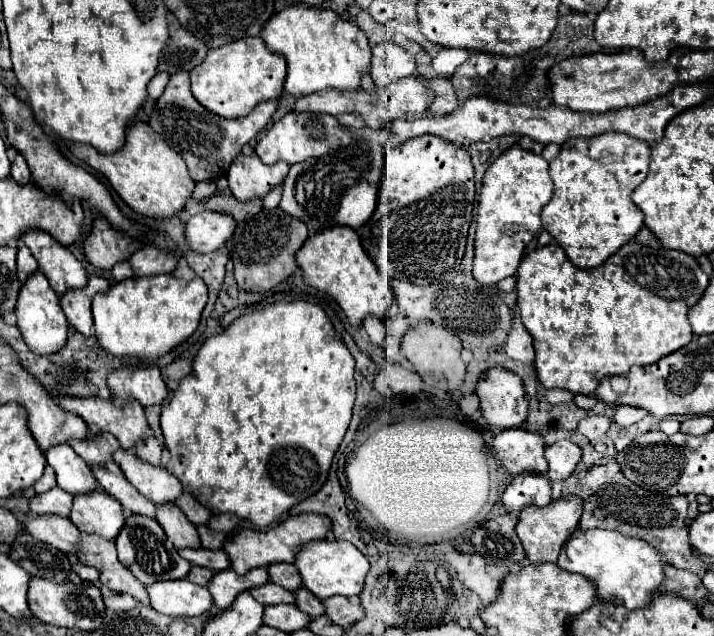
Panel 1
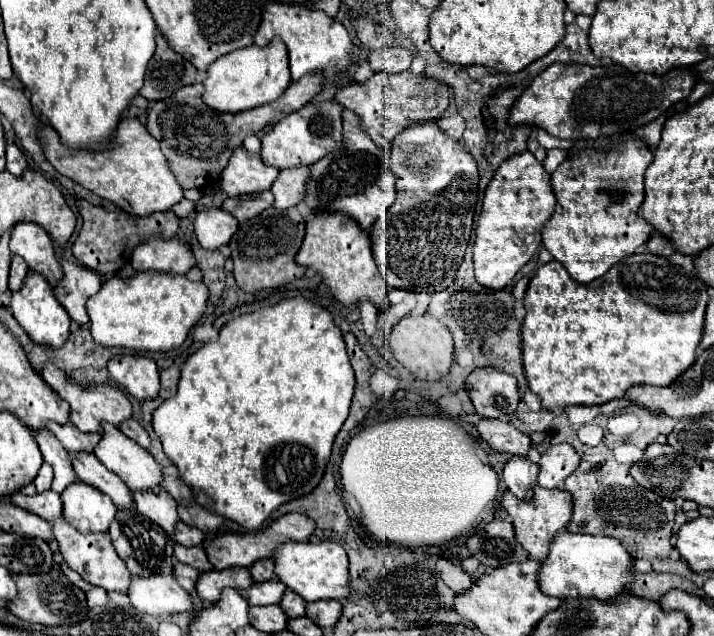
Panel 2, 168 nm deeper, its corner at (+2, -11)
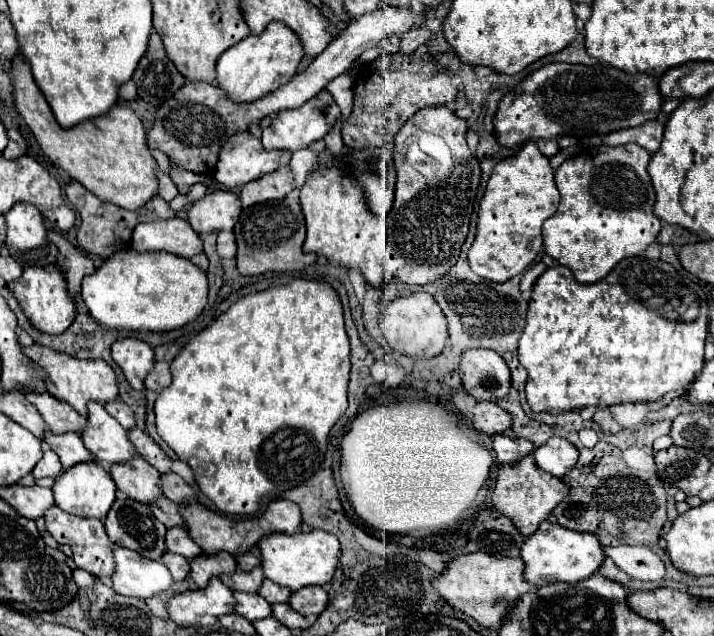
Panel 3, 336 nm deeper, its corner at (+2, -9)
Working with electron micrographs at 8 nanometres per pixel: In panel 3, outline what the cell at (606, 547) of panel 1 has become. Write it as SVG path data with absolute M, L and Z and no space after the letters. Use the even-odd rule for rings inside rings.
M546 520L530 538L526 538L522 546L522 560L526 564L524 578L534 586L544 586L552 582L580 582L590 578L600 570L606 554L604 546L594 534L574 532Z

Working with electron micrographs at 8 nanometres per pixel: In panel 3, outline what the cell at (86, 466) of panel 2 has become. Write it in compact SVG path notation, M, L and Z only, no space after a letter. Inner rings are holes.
M46 434L46 446L60 456L60 462L66 470L76 464L96 462L94 454L90 454L90 450L84 446L80 434Z

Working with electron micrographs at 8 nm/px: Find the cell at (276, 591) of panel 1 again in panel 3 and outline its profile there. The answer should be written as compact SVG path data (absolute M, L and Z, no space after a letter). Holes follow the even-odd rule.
M254 568L252 572L242 572L242 570L238 570L236 574L232 574L232 576L220 576L220 580L228 586L228 588L232 588L232 590L236 590L236 592L248 592L248 594L254 594L254 592L258 592L260 590L260 586L262 586L262 582L264 582L264 572L262 572L262 568Z

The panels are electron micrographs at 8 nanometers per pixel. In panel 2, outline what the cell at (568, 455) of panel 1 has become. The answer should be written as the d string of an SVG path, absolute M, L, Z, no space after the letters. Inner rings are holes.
M556 444L542 452L538 484L544 488L560 488L564 480L578 468L580 456L570 444Z

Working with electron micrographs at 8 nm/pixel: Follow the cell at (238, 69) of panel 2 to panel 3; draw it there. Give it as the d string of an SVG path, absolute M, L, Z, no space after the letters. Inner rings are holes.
M272 22L262 34L248 36L236 46L228 48L216 64L218 88L226 92L232 102L254 102L286 84L298 70L302 60L302 46L298 36L280 22Z

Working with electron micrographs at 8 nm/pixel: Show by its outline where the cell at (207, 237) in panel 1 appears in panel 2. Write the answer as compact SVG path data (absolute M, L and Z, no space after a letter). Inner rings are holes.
M206 208L194 220L194 234L206 250L216 250L228 244L238 228L238 220L222 208Z

